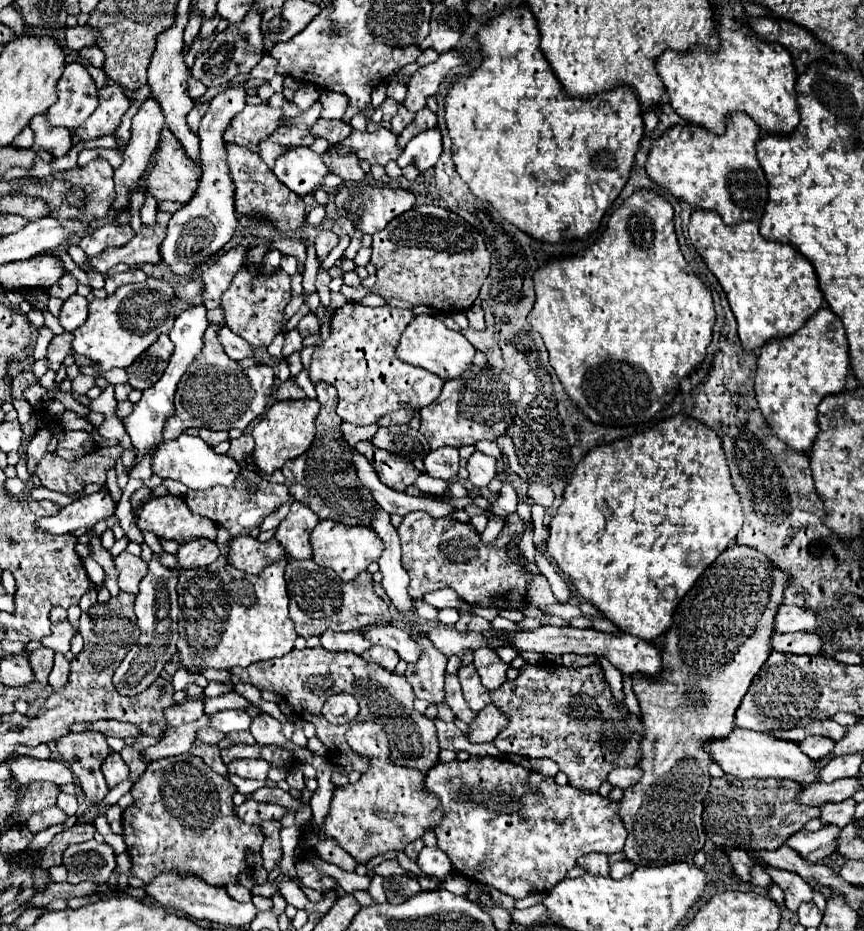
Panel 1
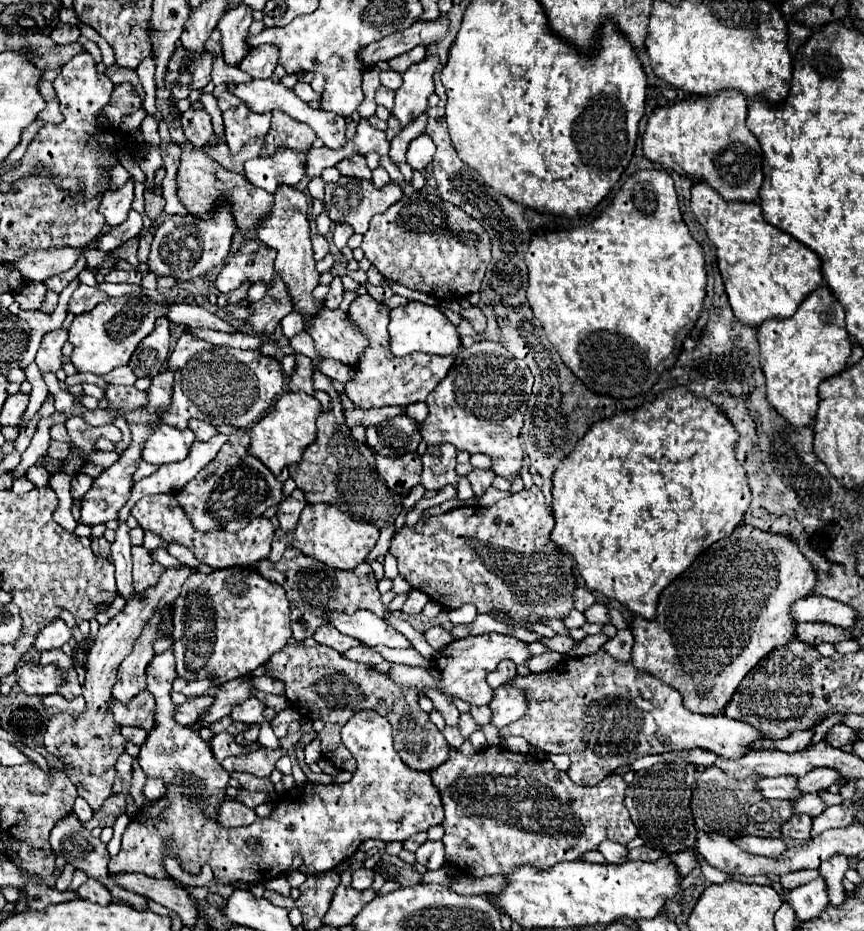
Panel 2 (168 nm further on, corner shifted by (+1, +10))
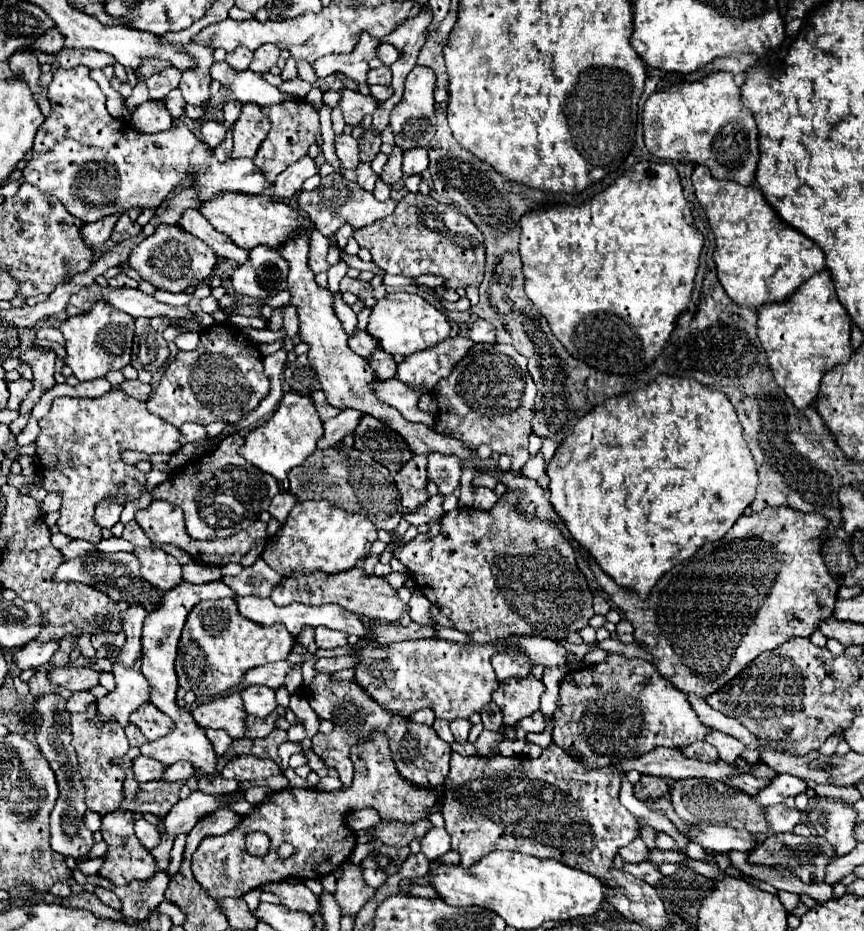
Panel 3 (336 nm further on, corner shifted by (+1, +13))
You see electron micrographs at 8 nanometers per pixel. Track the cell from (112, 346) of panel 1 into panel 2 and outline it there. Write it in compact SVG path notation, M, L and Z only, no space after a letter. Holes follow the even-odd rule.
M144 290L140 296L122 296L110 298L98 304L92 312L78 314L68 328L68 340L72 342L72 364L78 372L108 374L116 366L128 364L136 346L154 330L154 322L160 316L166 316L166 300L158 290Z

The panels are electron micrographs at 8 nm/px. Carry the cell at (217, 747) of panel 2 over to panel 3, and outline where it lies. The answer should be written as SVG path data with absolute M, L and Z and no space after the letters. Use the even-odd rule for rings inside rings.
M206 731L206 737L210 739L210 743L214 745L214 751L218 753L218 755L224 755L226 751L228 751L228 747L230 747L230 743L232 743L232 739L230 739L230 735L228 733L224 733L224 731Z

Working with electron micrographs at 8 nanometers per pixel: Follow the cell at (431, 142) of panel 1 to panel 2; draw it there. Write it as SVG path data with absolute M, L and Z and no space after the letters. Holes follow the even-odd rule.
M420 134L416 140L410 142L410 148L406 152L406 160L414 170L424 170L432 162L434 152L436 152L436 148L434 148L434 142L430 140L430 136Z

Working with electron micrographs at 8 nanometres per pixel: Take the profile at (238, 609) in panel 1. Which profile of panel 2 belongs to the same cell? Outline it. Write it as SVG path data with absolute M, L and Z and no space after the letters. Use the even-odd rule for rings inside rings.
M226 568L216 570L212 574L194 572L184 582L180 596L174 602L174 656L178 676L186 682L204 680L214 674L218 684L228 680L246 676L254 672L258 666L266 664L274 652L280 652L288 638L292 636L290 630L290 610L288 598L284 588L278 584L270 584L258 572L240 570L240 568Z

